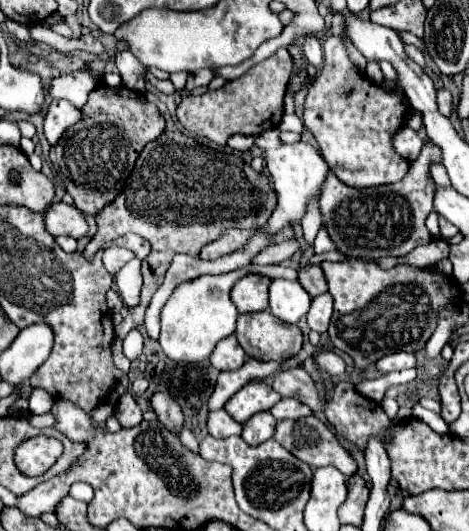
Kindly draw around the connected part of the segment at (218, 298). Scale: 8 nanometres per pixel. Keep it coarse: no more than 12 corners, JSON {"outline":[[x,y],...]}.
{"outline":[[250,264],[180,283],[160,311],[172,361],[200,363],[236,331],[230,289],[247,273],[296,281]]}

